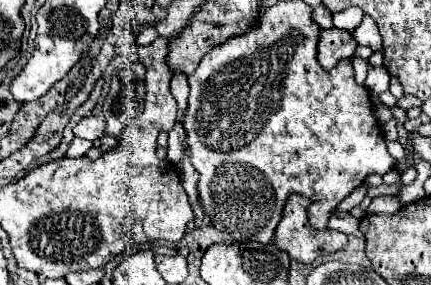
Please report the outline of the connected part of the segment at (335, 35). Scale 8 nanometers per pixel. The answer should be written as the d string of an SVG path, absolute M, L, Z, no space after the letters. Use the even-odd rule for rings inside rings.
M327 28L321 30L319 38L319 54L317 60L323 68L333 68L337 60L341 58L351 58L357 48L357 42L349 30L339 30L339 28Z

